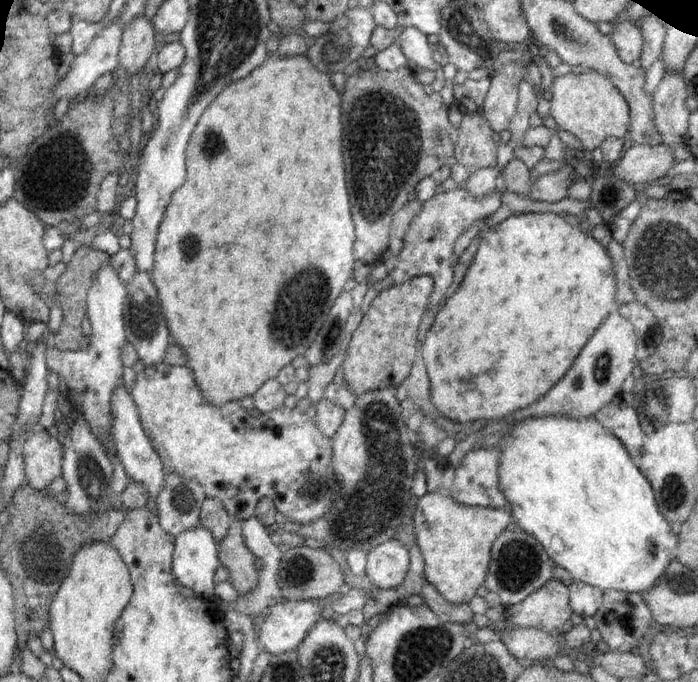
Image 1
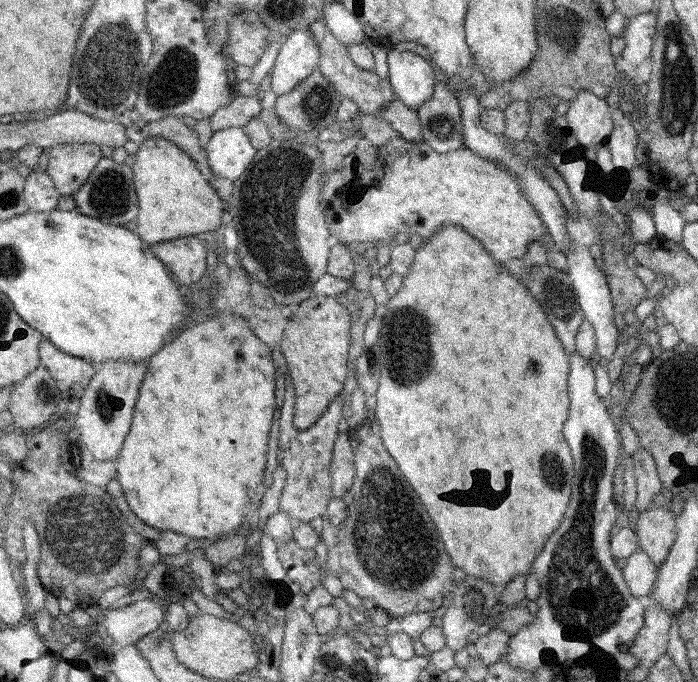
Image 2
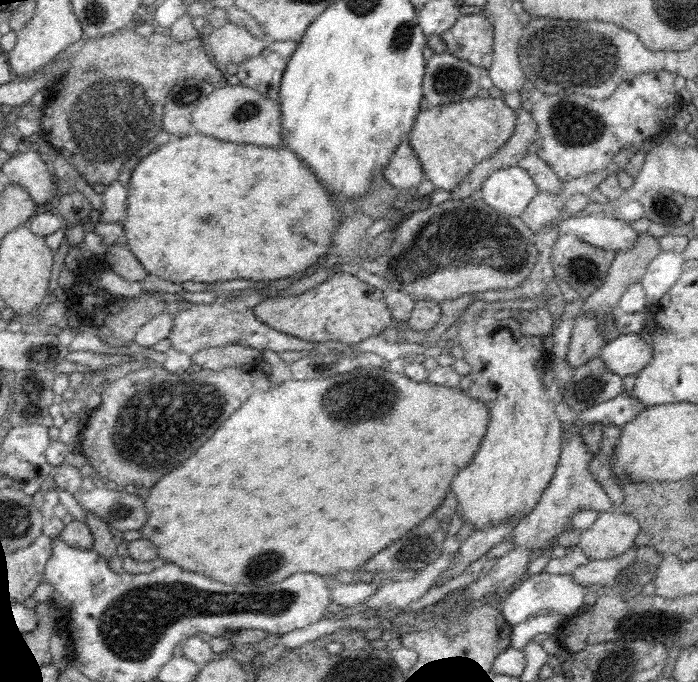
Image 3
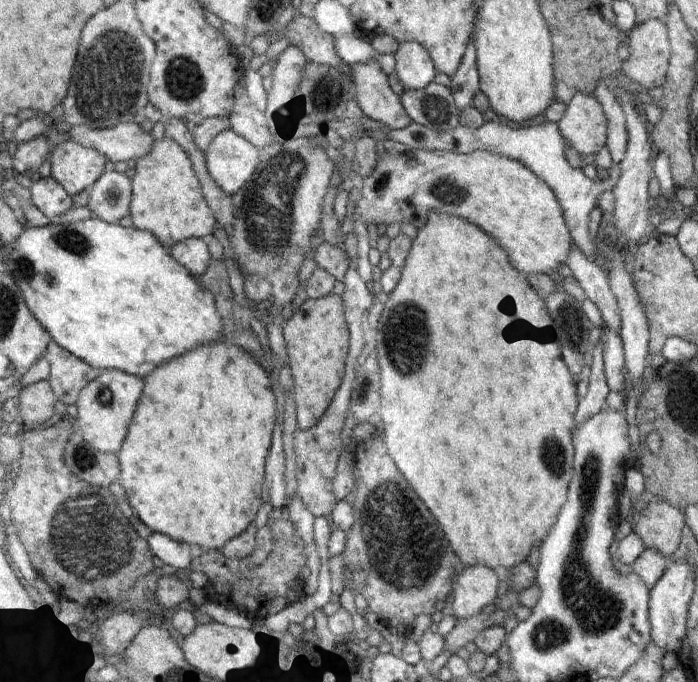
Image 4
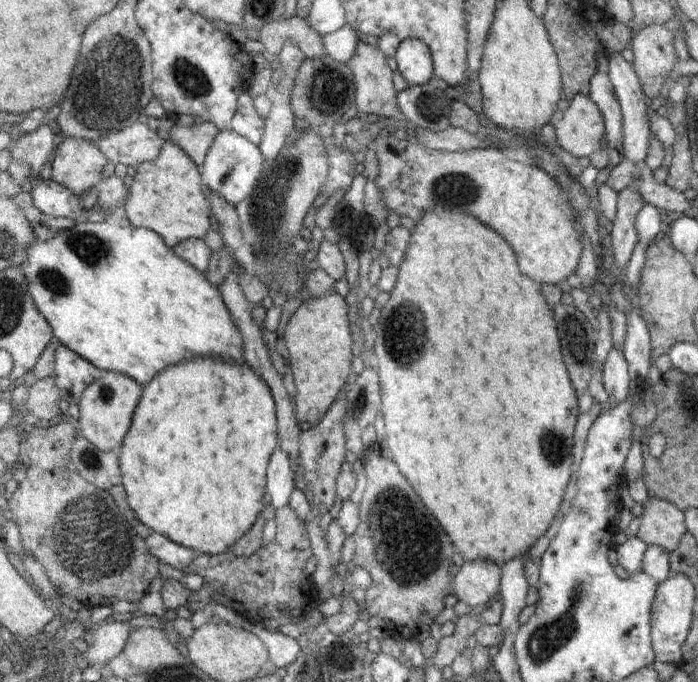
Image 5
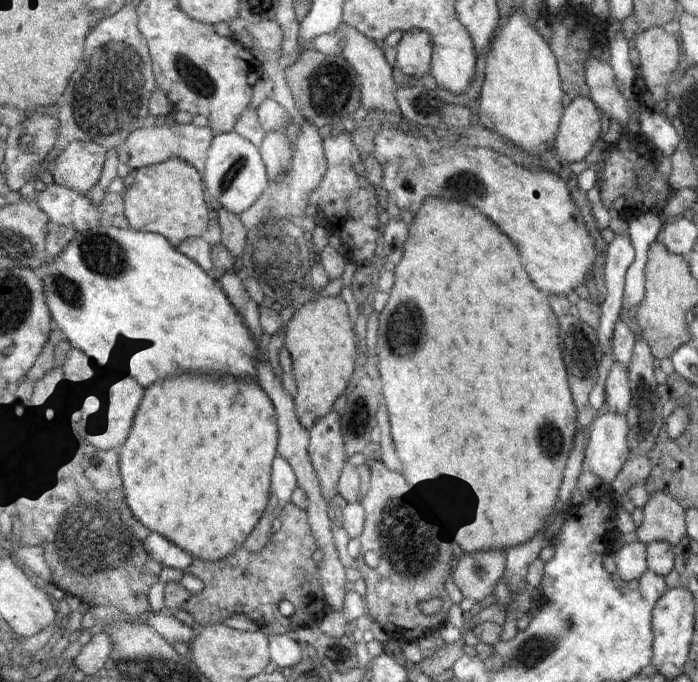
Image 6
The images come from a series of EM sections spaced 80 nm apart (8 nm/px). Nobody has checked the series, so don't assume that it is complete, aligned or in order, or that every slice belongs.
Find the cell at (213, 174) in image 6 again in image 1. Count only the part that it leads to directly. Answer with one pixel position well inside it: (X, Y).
(387, 565)

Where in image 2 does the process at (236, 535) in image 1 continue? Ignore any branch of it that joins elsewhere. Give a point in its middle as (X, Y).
(371, 93)

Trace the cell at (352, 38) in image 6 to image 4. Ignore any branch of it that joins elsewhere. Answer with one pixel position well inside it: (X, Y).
(373, 94)

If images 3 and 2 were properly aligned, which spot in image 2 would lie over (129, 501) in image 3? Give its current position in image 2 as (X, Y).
(467, 586)

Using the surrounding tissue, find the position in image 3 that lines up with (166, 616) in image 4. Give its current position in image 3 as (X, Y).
(45, 211)

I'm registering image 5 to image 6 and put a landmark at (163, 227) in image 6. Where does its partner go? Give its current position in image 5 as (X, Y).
(163, 227)

